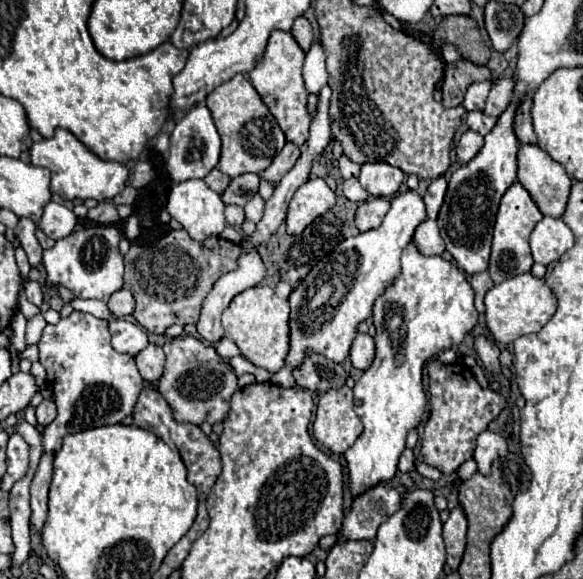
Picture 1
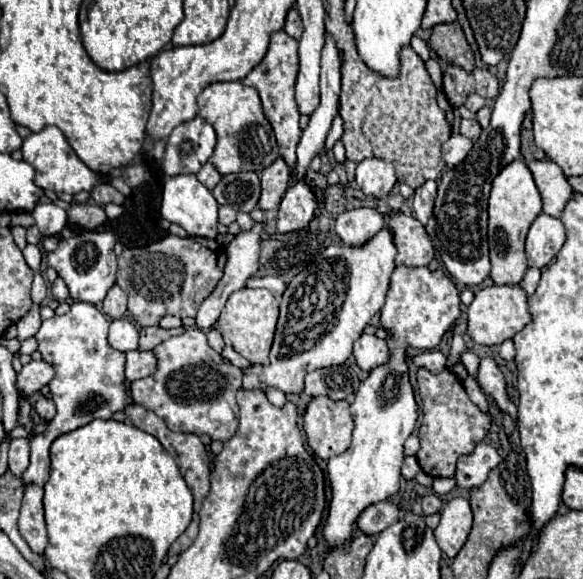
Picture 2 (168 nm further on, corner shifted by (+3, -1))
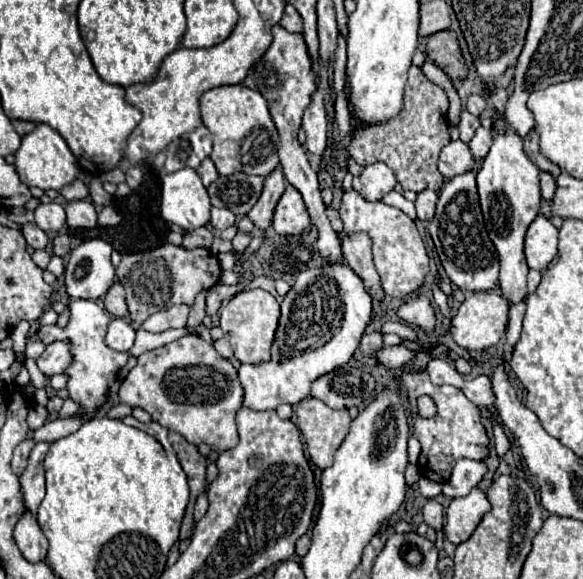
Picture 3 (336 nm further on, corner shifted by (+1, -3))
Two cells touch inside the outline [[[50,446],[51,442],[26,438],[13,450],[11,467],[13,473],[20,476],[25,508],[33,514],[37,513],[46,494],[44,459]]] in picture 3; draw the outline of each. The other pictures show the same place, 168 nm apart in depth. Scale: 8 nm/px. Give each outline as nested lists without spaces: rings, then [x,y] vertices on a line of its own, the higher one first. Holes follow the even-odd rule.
[[[26,438],[13,450],[11,467],[15,475],[20,476],[25,471],[28,465],[29,454],[31,454],[35,444],[36,441],[33,438]]]
[[[38,441],[29,454],[28,465],[20,475],[21,489],[23,489],[25,508],[37,513],[38,507],[45,498],[46,477],[44,459],[49,452],[51,442]]]

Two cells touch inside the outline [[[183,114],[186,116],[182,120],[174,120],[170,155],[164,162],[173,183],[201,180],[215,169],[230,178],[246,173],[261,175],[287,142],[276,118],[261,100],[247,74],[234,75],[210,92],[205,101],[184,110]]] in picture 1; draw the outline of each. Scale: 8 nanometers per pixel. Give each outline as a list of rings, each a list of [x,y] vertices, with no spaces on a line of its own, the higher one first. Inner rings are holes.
[[[238,73],[228,82],[223,82],[208,94],[205,102],[221,138],[220,163],[217,170],[230,178],[246,173],[261,175],[287,140],[276,118],[250,83],[247,74]]]
[[[206,102],[195,104],[184,110],[183,114],[186,116],[182,120],[174,120],[174,131],[171,132],[170,137],[170,155],[164,162],[165,170],[173,183],[201,180],[210,171],[217,169],[218,163],[220,163],[221,138]]]

